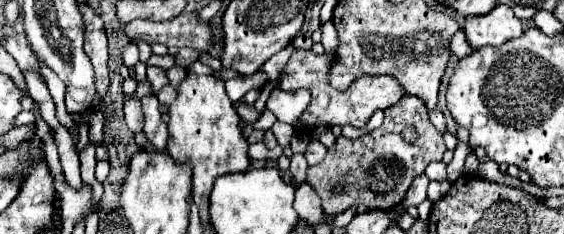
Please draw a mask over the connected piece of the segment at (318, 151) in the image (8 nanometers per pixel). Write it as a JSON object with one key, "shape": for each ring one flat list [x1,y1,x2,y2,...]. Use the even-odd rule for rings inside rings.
{"shape":[[311,140,309,146,307,146,307,152,305,152,305,158,307,158,307,164,309,166,315,166,319,164,327,154,327,148,319,142,319,140]]}

